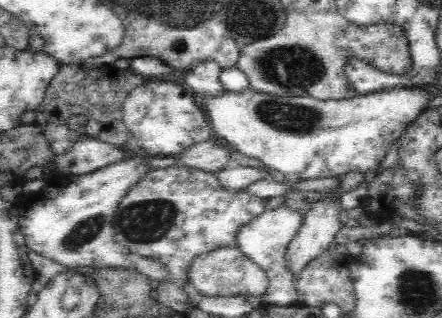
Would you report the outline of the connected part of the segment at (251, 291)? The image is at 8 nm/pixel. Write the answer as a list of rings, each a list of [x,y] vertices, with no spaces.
[[[236,245],[198,257],[189,272],[189,284],[201,297],[261,297],[269,285],[264,271],[244,257]]]

